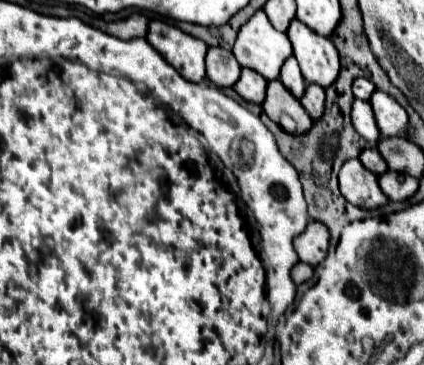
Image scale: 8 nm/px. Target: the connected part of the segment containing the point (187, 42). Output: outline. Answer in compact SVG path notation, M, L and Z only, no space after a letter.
M157 19L149 21L145 39L187 81L199 83L205 77L205 53L209 47L201 39L195 39L181 29Z

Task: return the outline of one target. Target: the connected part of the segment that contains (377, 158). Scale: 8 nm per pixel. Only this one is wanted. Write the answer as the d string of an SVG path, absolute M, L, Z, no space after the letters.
M363 149L359 155L359 161L363 163L363 167L367 167L369 171L373 171L375 175L383 175L387 171L387 163L383 161L383 157L379 155L377 149Z

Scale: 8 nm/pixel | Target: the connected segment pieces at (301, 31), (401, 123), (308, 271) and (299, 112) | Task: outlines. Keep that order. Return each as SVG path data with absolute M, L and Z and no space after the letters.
M299 19L291 21L287 37L293 45L293 55L299 61L305 81L329 87L339 75L339 55L331 39L311 31Z
M375 91L369 103L373 107L375 121L383 137L403 135L403 131L407 129L407 113L393 97L389 97L383 91Z
M299 261L299 263L293 267L291 277L293 277L293 281L295 281L297 285L301 285L303 281L307 281L307 279L311 279L311 277L313 277L313 267L311 267L309 263Z
M273 79L267 83L263 109L275 123L279 123L283 113L291 115L297 123L297 133L305 133L311 129L313 119L307 115L307 111L303 111L303 105L299 103L299 99L295 99L291 91L287 91L287 87L279 79Z

